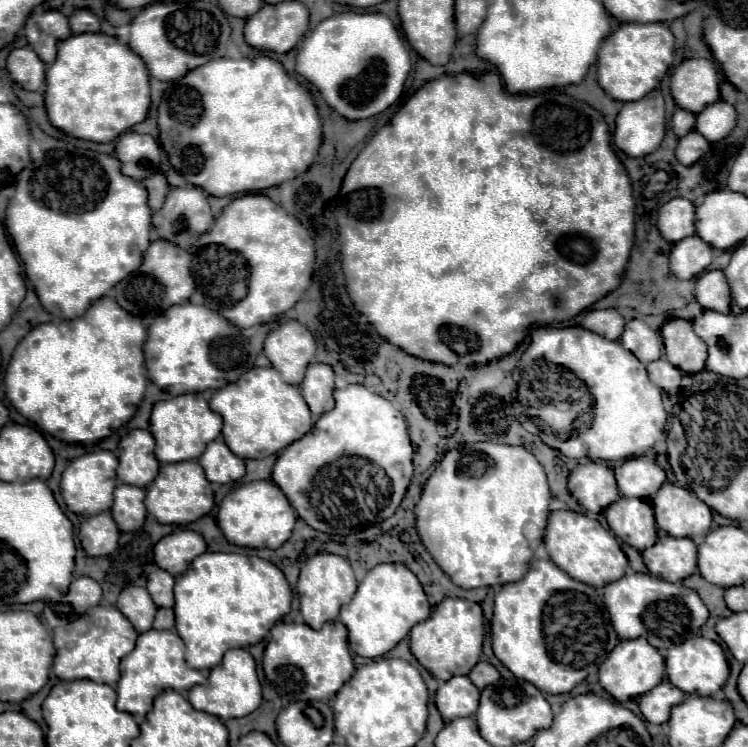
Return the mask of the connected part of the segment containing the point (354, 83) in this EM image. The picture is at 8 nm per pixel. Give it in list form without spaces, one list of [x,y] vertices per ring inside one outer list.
[[[342,12],[322,20],[298,44],[296,72],[314,84],[324,102],[346,120],[362,120],[392,106],[410,72],[410,56],[386,14]]]

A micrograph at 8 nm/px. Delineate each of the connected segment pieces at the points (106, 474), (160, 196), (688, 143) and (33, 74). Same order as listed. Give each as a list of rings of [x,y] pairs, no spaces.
[[[98,450],[74,458],[70,466],[62,472],[60,488],[62,488],[62,498],[70,512],[82,516],[108,512],[112,508],[112,492],[116,488],[116,456],[108,450]]]
[[[156,172],[156,174],[148,176],[148,180],[142,180],[142,184],[144,184],[144,188],[148,190],[148,206],[150,206],[154,212],[160,210],[162,204],[164,204],[164,200],[166,200],[166,194],[168,194],[168,190],[170,190],[170,186],[168,186],[168,182],[166,182],[166,176],[160,174],[160,172]]]
[[[692,130],[692,132],[688,132],[688,136],[682,136],[678,140],[676,158],[680,164],[692,166],[708,152],[708,148],[710,148],[710,142],[704,140],[704,136],[700,136],[696,130]]]
[[[18,48],[12,50],[6,62],[6,68],[16,84],[24,90],[42,90],[44,88],[44,62],[32,52],[32,48]]]

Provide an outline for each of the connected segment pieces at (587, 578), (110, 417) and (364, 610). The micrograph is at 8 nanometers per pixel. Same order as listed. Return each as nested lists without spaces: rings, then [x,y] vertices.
[[[572,510],[550,512],[544,544],[558,568],[562,568],[574,580],[580,580],[594,588],[602,588],[604,584],[618,580],[626,574],[628,568],[628,558],[624,556],[614,534],[610,534],[598,520],[592,520],[586,514],[578,514]]]
[[[100,298],[84,316],[60,324],[38,324],[20,340],[6,368],[6,396],[22,416],[54,438],[70,444],[97,443],[122,428],[144,398],[148,382],[142,354],[144,340],[146,328],[138,316],[124,312],[112,298]]]
[[[378,564],[358,584],[350,604],[340,608],[340,622],[348,628],[348,646],[366,658],[384,656],[392,650],[414,624],[430,616],[430,604],[418,578],[404,564]]]

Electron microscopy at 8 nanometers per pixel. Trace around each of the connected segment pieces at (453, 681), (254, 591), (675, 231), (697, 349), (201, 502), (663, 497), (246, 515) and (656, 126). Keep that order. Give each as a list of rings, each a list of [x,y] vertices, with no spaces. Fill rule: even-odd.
[[[454,676],[438,686],[436,708],[444,722],[460,716],[472,716],[478,708],[480,690],[468,680],[468,676]]]
[[[204,552],[190,564],[188,572],[176,578],[174,598],[176,630],[186,644],[186,664],[196,670],[210,670],[220,664],[228,648],[248,648],[262,642],[270,628],[290,612],[292,590],[284,574],[268,560],[236,552]]]
[[[674,198],[660,206],[656,222],[664,240],[676,244],[686,236],[694,236],[694,204],[686,198]]]
[[[668,320],[662,326],[662,338],[666,346],[666,360],[686,374],[696,374],[704,370],[706,348],[704,342],[694,334],[692,322],[688,320]]]
[[[186,460],[176,464],[164,464],[160,468],[160,474],[146,490],[144,504],[160,524],[190,524],[212,510],[214,496],[198,460]]]
[[[664,482],[652,500],[658,528],[676,538],[704,538],[712,526],[710,508],[687,488]]]
[[[258,480],[258,482],[246,482],[240,488],[226,494],[224,500],[220,502],[216,522],[230,544],[274,550],[274,548],[280,548],[290,538],[296,522],[296,512],[290,506],[284,492],[276,488],[276,482]]]
[[[652,90],[642,100],[622,106],[616,118],[614,144],[632,158],[652,154],[664,138],[664,122],[664,98],[660,90]]]

